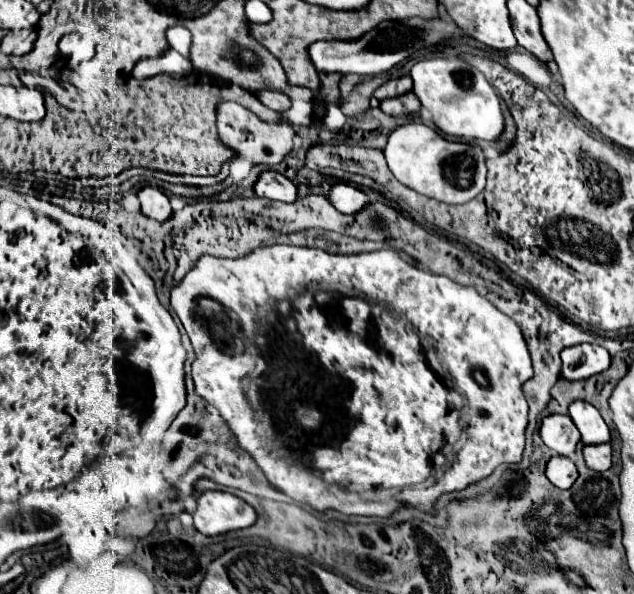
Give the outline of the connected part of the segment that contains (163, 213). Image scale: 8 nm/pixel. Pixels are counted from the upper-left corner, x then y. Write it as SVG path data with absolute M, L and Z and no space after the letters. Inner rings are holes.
M143 187L139 191L139 199L141 199L141 211L157 221L165 221L171 217L171 205L167 195L163 195L157 187Z

